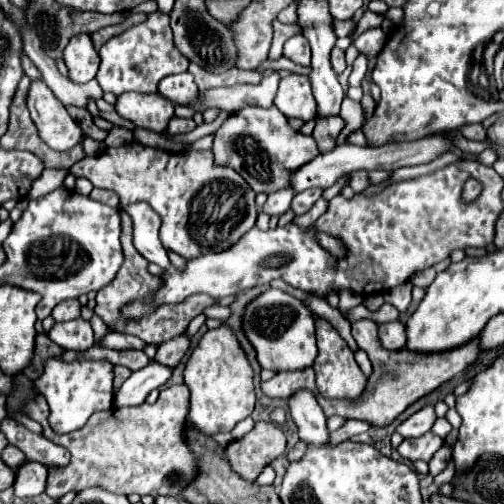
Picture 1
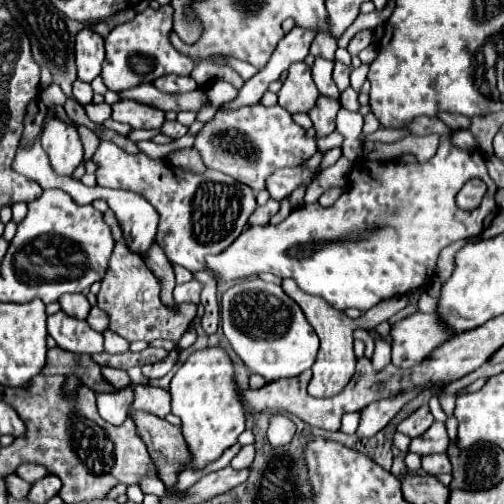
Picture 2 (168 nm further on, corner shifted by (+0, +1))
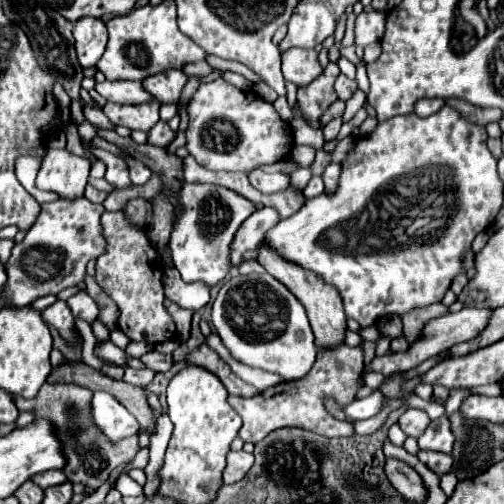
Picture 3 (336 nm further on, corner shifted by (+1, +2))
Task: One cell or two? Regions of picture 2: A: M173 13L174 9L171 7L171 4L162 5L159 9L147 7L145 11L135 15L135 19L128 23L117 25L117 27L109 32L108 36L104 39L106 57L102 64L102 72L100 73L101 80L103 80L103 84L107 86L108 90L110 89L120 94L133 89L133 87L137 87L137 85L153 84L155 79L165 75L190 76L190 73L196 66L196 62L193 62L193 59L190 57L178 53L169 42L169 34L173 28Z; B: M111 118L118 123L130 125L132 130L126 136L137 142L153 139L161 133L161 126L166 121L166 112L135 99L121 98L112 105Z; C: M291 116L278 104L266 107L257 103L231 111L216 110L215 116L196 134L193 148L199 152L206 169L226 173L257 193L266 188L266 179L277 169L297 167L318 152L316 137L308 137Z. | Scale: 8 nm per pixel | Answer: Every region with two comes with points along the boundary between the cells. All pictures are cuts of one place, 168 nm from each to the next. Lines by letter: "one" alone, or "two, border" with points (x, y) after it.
A: one
B: two, border (132, 130), (144, 127), (157, 128), (159, 130)
C: one

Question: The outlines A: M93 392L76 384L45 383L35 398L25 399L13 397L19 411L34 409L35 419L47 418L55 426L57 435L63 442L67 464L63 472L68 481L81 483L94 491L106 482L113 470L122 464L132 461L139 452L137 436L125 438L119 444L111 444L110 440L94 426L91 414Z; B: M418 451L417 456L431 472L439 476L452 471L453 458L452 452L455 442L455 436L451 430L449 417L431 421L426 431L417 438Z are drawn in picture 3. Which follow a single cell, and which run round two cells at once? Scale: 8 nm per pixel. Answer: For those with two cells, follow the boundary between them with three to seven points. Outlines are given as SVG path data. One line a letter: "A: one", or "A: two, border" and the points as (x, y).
A: one
B: two, border (420, 450), (443, 451), (450, 455)

